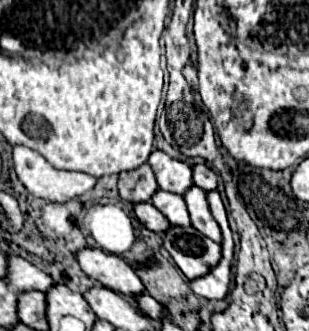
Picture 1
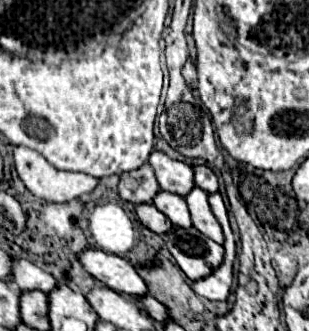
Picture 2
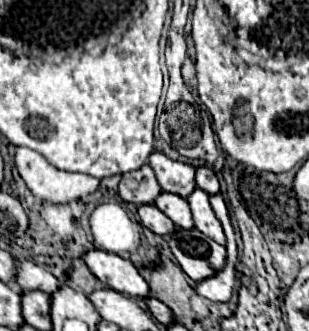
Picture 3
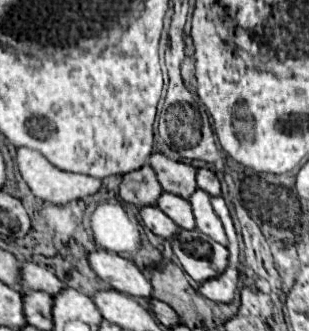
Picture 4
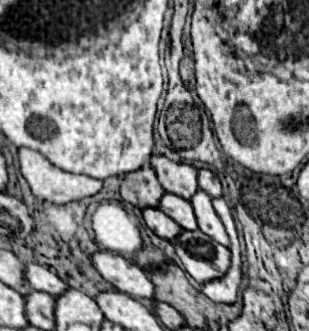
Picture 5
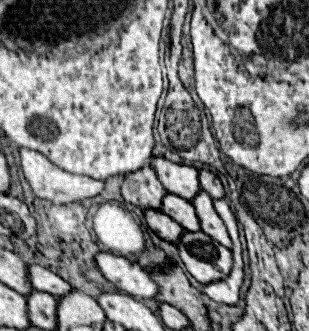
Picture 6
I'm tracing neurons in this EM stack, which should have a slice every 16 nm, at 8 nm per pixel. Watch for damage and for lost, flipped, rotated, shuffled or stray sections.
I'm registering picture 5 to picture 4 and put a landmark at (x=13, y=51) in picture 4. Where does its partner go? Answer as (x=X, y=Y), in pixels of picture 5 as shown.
(x=13, y=51)

